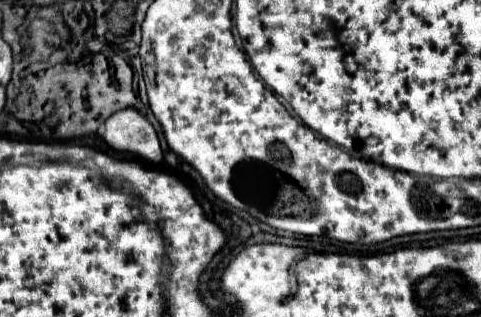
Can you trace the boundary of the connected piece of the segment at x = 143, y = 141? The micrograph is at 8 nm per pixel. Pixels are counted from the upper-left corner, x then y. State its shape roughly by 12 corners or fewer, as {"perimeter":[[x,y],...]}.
{"perimeter":[[124,108],[106,120],[104,140],[116,152],[162,162],[154,126]]}

